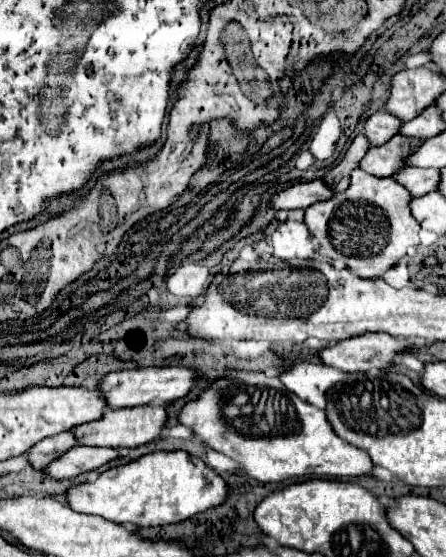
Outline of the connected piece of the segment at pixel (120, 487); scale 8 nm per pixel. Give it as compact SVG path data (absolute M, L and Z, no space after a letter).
M154 451L136 461L106 469L94 483L72 485L64 495L78 513L100 515L126 527L156 527L184 521L220 505L226 499L226 483L204 461L186 451Z

